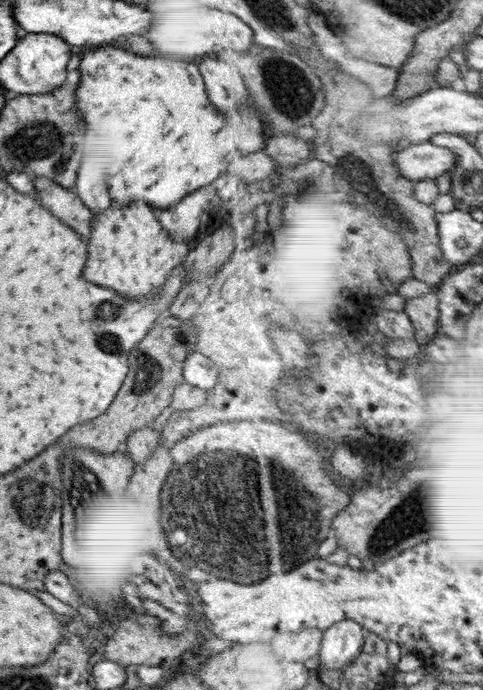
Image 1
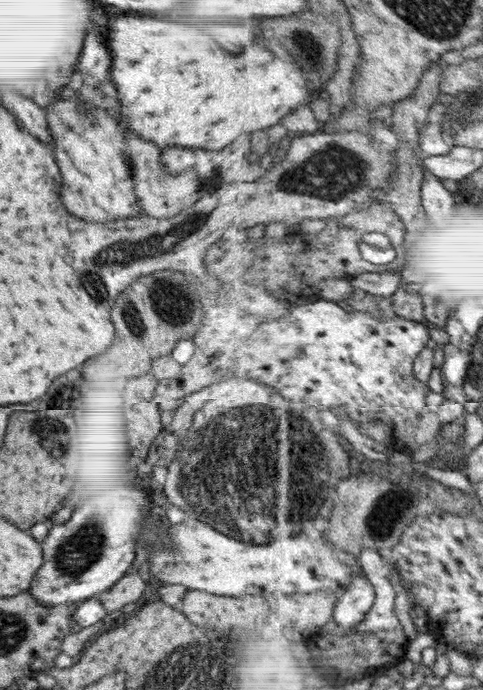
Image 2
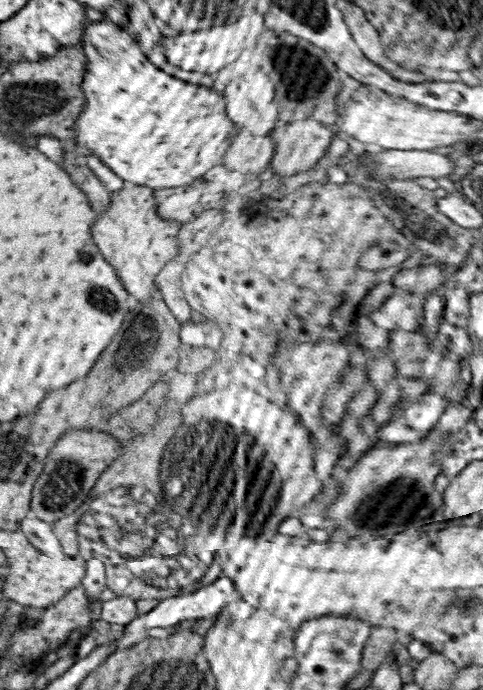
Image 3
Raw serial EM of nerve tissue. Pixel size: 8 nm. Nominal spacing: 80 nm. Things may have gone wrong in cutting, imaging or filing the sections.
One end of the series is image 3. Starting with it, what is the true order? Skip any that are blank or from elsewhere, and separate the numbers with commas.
3, 1, 2

